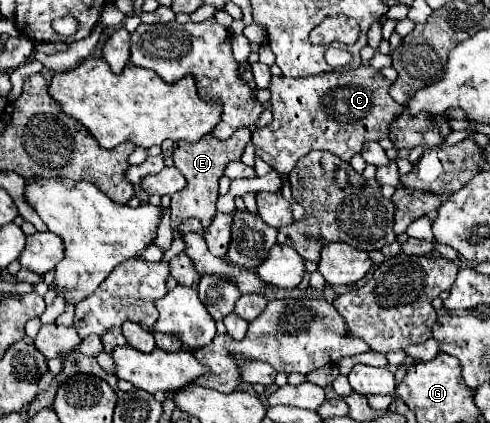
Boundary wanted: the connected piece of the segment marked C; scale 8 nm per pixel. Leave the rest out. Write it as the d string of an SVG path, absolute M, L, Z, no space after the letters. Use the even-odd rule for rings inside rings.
M360 65L354 71L318 73L312 77L302 77L302 79L288 79L284 75L272 77L268 87L268 91L272 93L272 123L266 127L256 127L256 131L252 131L256 157L266 161L280 175L288 175L292 167L296 165L296 161L314 149L330 151L348 163L356 153L360 153L364 143L380 141L382 137L388 137L388 127L392 119L406 109L404 105L396 103L388 95L388 87L390 87L390 81L378 69L370 65Z

